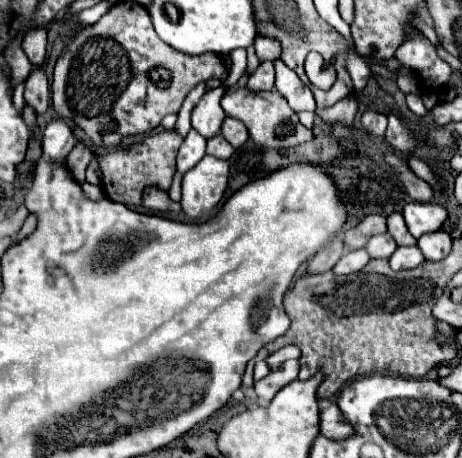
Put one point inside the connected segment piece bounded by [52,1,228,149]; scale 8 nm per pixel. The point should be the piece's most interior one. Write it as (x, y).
(115, 79)

